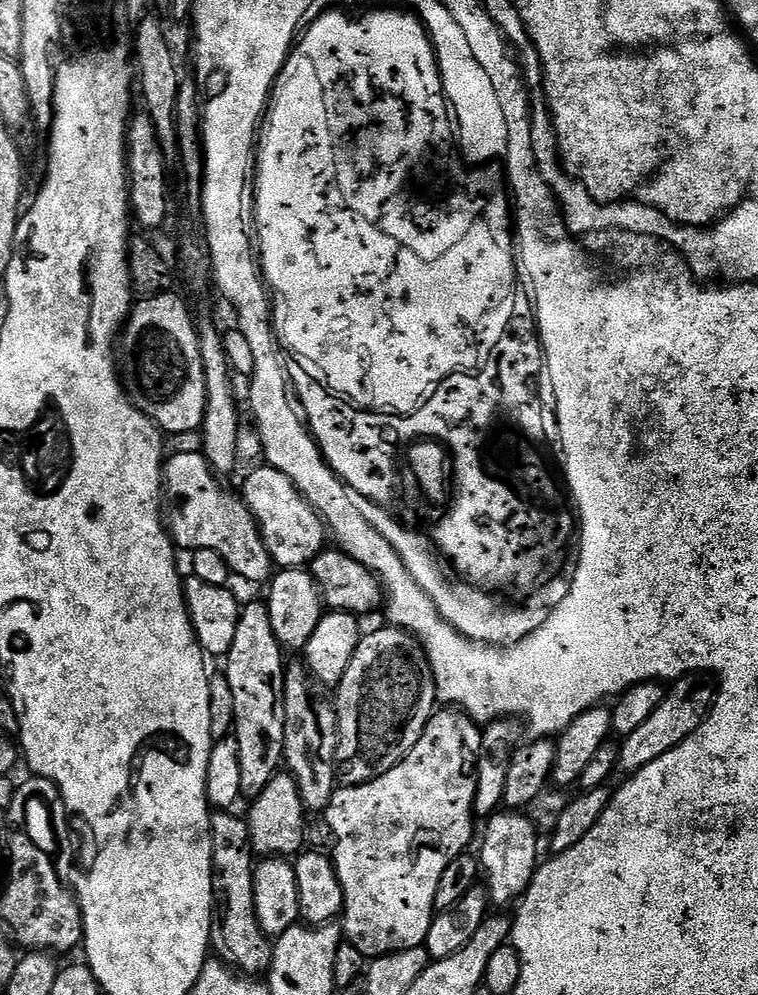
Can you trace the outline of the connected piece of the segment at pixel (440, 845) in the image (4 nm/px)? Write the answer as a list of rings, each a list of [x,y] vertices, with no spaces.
[[[455,706],[441,707],[432,713],[422,738],[398,766],[365,784],[337,787],[330,798],[326,817],[336,839],[334,863],[344,891],[342,932],[365,958],[424,947],[438,908],[435,894],[442,874],[472,840],[476,773],[484,744],[486,736],[477,721]]]

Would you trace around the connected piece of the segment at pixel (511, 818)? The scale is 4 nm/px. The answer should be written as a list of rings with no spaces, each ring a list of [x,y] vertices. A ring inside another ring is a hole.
[[[497,810],[487,817],[484,841],[480,844],[478,859],[483,875],[488,875],[486,891],[488,899],[497,909],[504,910],[507,904],[515,905],[528,891],[536,869],[541,863],[541,833],[534,826],[531,815],[520,810]]]

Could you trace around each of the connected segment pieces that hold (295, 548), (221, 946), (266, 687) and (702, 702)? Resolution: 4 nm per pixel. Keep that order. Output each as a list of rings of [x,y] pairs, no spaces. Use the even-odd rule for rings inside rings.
[[[267,466],[254,469],[244,480],[242,499],[259,524],[266,550],[272,555],[272,563],[277,569],[304,568],[311,565],[312,559],[319,552],[325,551],[325,517],[319,516],[312,509],[294,482],[282,474],[282,470]]]
[[[216,810],[211,813],[212,818],[212,942],[211,951],[223,963],[239,970],[244,974],[264,974],[272,967],[273,941],[264,933],[258,922],[258,914],[254,910],[254,853],[250,834],[248,833],[248,821],[240,820],[228,810]]]
[[[263,599],[245,603],[240,609],[238,630],[234,633],[234,646],[230,646],[226,657],[226,675],[230,691],[234,696],[234,735],[238,742],[238,762],[242,762],[241,797],[255,798],[266,790],[266,786],[281,771],[284,764],[284,739],[286,738],[286,710],[284,709],[285,653],[270,626],[270,610]]]
[[[693,674],[675,681],[665,691],[664,700],[658,706],[658,710],[654,710],[654,714],[650,714],[650,718],[646,718],[646,722],[642,722],[638,730],[634,730],[634,734],[623,737],[620,747],[621,773],[631,774],[640,771],[650,762],[662,758],[662,754],[674,750],[686,737],[700,729],[708,713],[712,711],[712,701],[718,691],[717,685],[713,681],[711,684],[708,680],[711,679]]]

